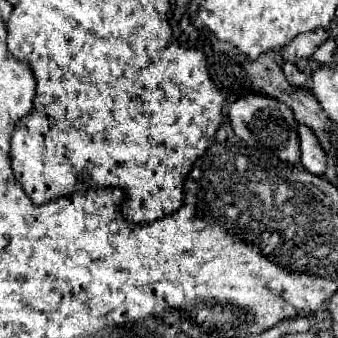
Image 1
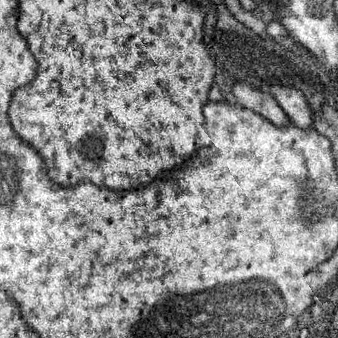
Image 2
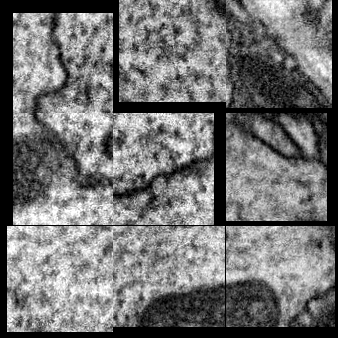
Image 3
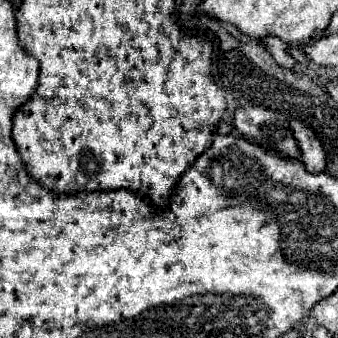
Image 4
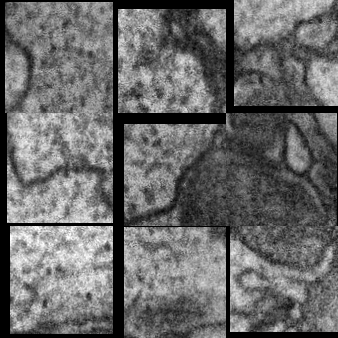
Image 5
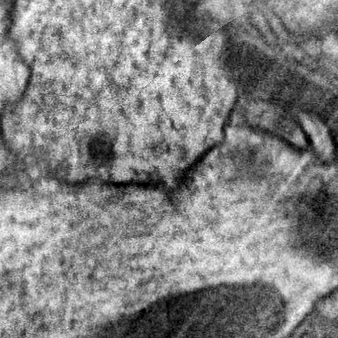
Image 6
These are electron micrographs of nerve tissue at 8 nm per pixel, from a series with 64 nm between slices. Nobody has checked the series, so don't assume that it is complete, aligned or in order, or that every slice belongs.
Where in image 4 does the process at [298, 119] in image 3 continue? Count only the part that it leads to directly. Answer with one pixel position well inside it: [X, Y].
[313, 154]

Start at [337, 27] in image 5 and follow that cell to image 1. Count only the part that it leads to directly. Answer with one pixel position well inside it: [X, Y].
[305, 46]

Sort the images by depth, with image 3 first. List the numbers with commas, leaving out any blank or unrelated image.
3, 2, 6, 4, 1, 5

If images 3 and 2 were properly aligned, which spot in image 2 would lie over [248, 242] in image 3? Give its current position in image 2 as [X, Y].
[249, 240]

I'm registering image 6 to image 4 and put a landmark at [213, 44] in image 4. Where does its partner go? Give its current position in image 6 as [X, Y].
[223, 37]

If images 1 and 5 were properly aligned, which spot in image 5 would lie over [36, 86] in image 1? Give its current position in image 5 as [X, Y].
[31, 67]

